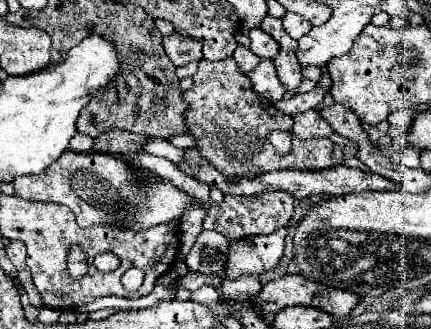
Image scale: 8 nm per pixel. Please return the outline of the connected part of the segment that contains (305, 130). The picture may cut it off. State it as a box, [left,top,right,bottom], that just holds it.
[293,110,333,140]

